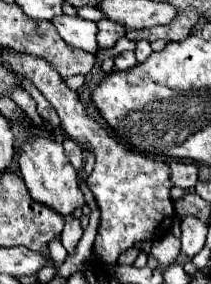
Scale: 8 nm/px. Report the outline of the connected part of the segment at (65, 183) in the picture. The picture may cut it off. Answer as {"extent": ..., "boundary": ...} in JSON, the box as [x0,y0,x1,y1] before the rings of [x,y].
{"extent":[20,135,86,217],"boundary":[[[34,135],[26,141],[26,145],[20,151],[20,175],[28,187],[28,193],[34,201],[40,205],[46,205],[54,209],[58,215],[66,217],[68,213],[80,209],[86,205],[84,193],[78,187],[78,173],[70,165],[68,157],[64,155],[64,149],[60,143],[56,143],[50,137]]]}

